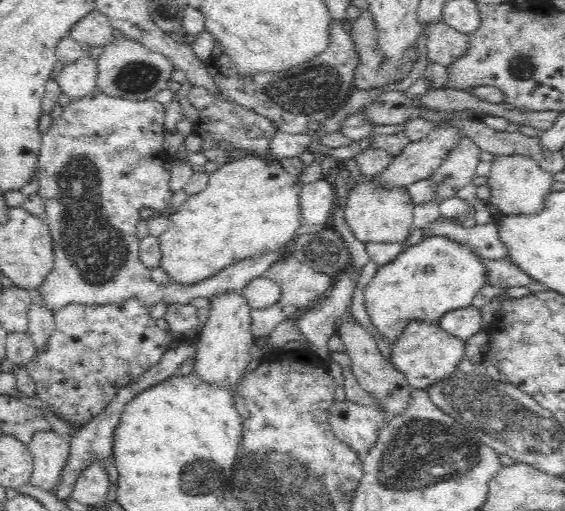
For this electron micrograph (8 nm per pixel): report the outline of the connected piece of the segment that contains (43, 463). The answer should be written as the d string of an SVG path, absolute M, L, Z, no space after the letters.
M39 431L34 434L28 446L33 457L31 484L56 492L62 468L70 457L70 440L50 431Z

